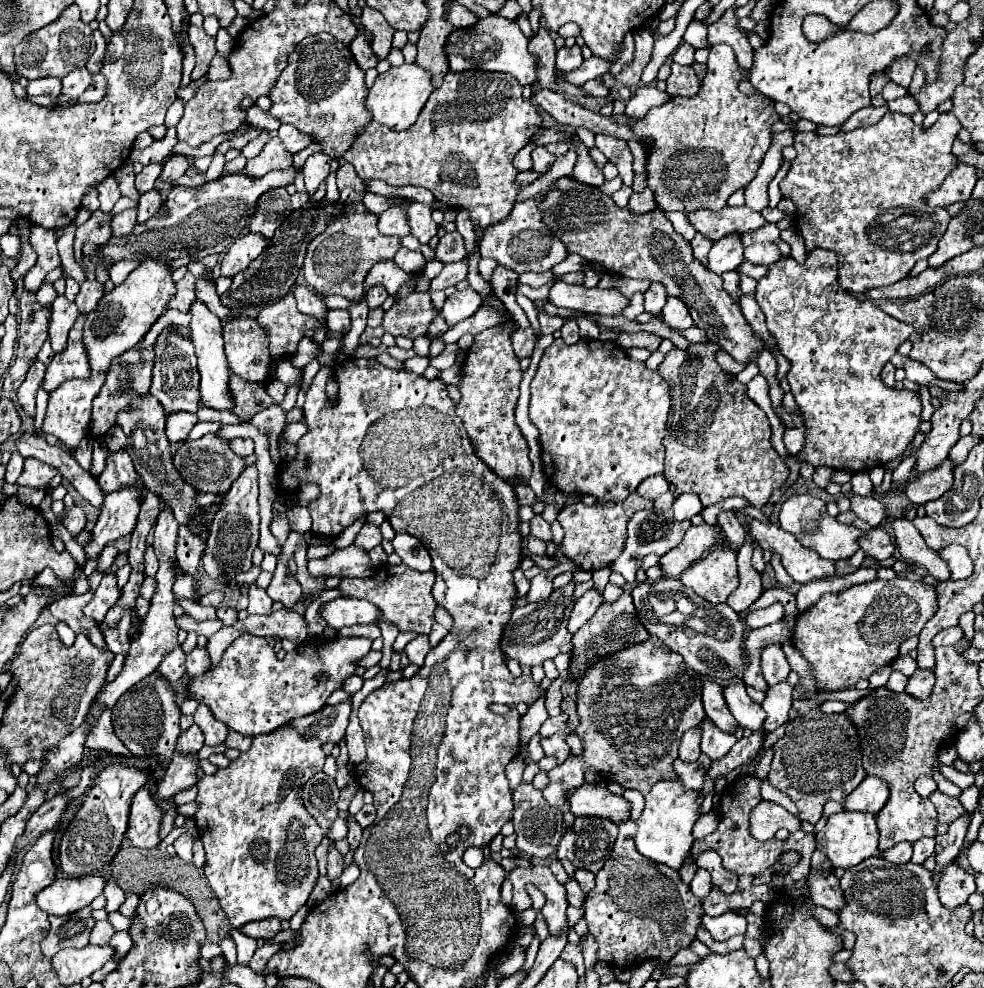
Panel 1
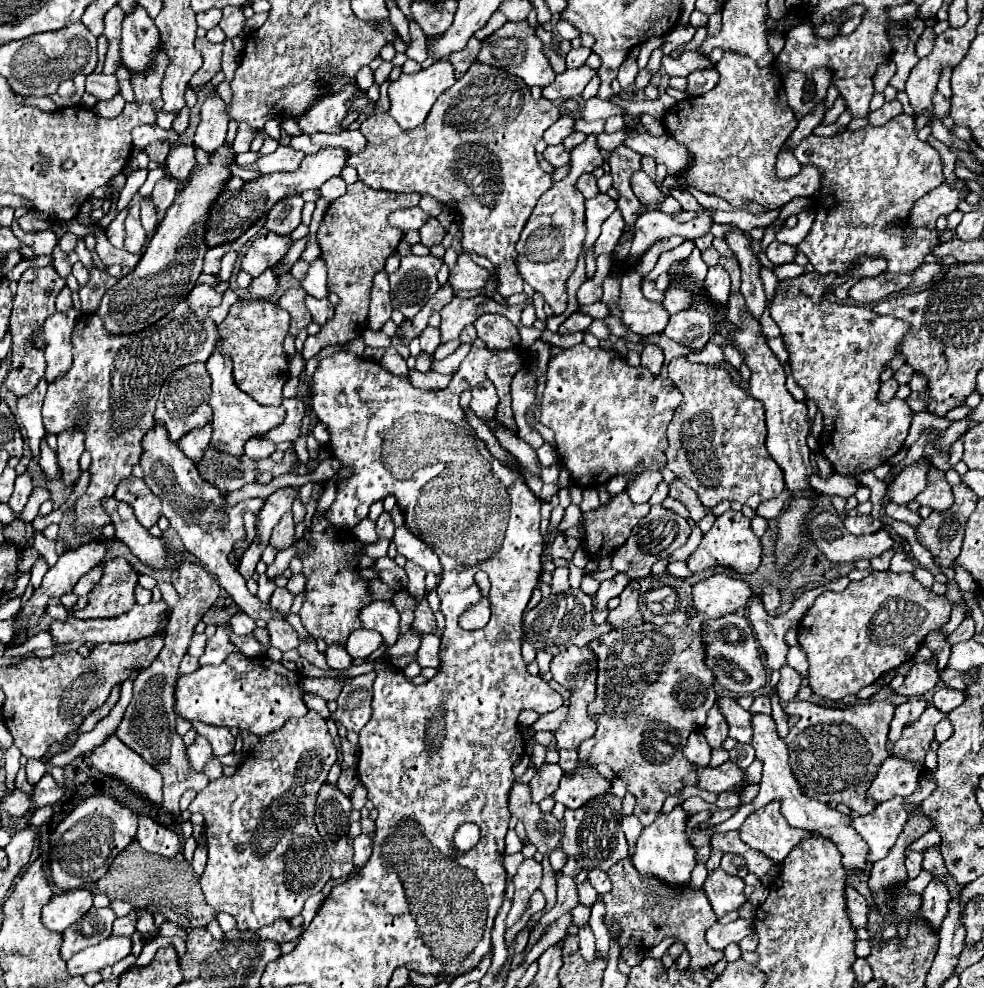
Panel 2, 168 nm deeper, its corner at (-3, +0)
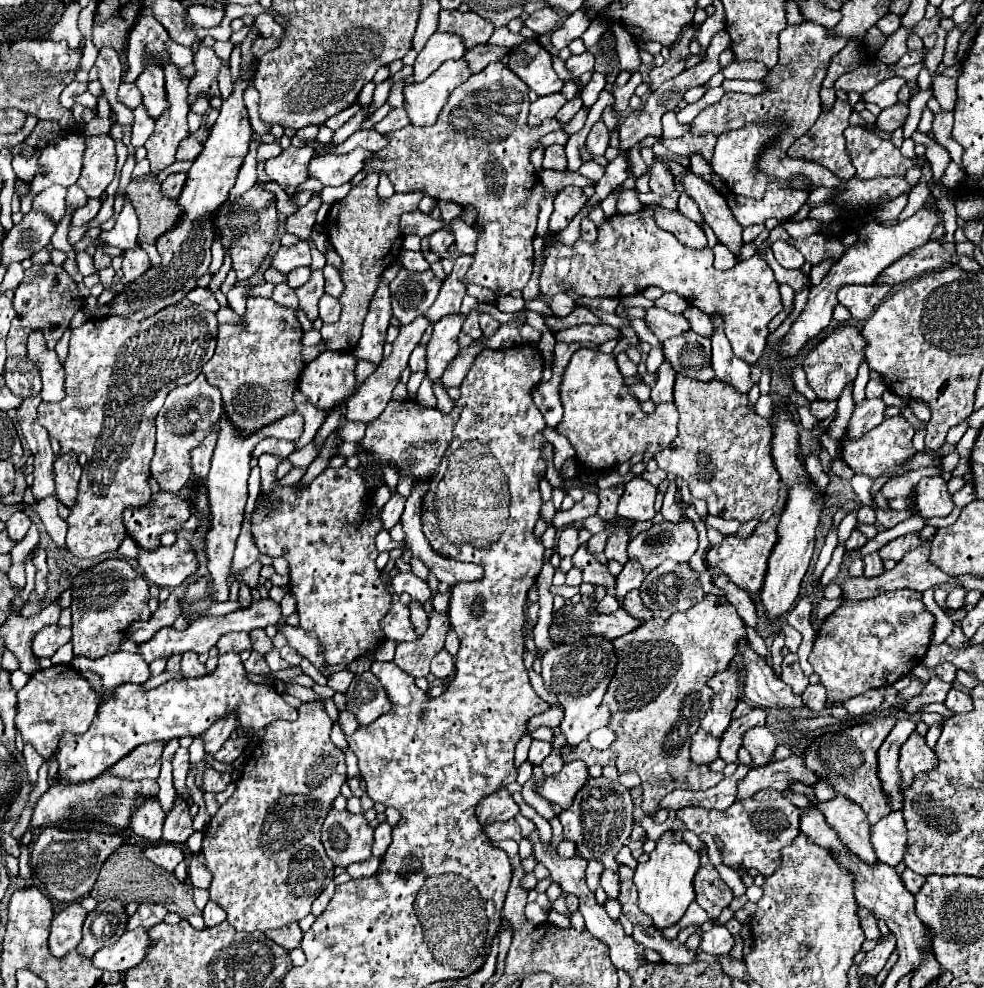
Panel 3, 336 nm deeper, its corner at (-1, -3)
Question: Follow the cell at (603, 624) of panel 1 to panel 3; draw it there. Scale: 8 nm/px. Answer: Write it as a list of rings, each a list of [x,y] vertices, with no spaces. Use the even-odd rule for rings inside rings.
[[[638,589],[630,591],[630,593],[624,597],[622,609],[624,609],[628,615],[632,615],[634,619],[638,619],[638,621],[650,621],[650,619],[652,619],[652,613],[642,605],[640,591],[638,591]]]

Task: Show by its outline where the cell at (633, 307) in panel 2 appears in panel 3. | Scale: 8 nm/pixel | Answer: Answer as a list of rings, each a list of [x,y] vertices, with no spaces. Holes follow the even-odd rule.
[[[660,307],[646,309],[644,323],[660,341],[666,341],[668,337],[674,337],[674,335],[682,335],[686,329],[690,329],[690,325],[686,325],[686,319],[682,315],[668,313],[666,309],[660,309]]]

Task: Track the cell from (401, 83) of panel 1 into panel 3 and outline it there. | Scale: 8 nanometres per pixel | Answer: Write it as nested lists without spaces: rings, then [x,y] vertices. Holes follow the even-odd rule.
[[[446,61],[426,81],[404,87],[404,109],[412,125],[434,125],[438,111],[442,111],[452,89],[460,87],[470,77],[468,65],[460,61]]]

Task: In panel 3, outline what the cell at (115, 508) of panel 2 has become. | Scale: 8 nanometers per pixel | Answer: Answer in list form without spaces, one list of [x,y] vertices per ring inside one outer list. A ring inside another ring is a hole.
[[[176,539],[170,547],[158,545],[152,551],[142,549],[140,545],[136,545],[136,549],[140,569],[146,579],[158,587],[176,587],[184,583],[186,577],[190,577],[198,567],[192,545],[186,539]]]

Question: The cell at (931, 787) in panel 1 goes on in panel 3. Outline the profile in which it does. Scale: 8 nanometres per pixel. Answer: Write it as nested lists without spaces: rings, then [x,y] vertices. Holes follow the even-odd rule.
[[[902,809],[890,811],[878,823],[870,825],[870,841],[874,845],[876,857],[886,865],[896,867],[906,851],[906,825]]]

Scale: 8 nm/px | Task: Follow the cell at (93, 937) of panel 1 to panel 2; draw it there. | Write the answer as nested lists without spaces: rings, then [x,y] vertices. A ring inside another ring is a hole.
[[[130,912],[128,916],[116,918],[116,924],[112,928],[112,934],[114,936],[132,936],[134,930],[136,930],[136,920],[138,920],[138,914],[136,912]]]

